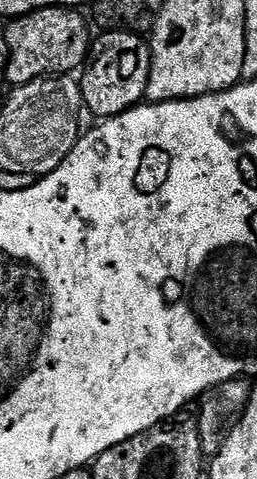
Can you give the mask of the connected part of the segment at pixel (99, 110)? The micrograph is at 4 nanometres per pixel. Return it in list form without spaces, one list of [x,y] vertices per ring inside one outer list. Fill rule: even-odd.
[[[106,31],[101,35],[103,37],[99,41],[97,38],[93,42],[88,54],[88,64],[85,66],[86,74],[80,77],[80,84],[85,108],[89,112],[91,109],[98,119],[105,119],[143,104],[152,59],[150,43],[145,36],[121,31]]]

